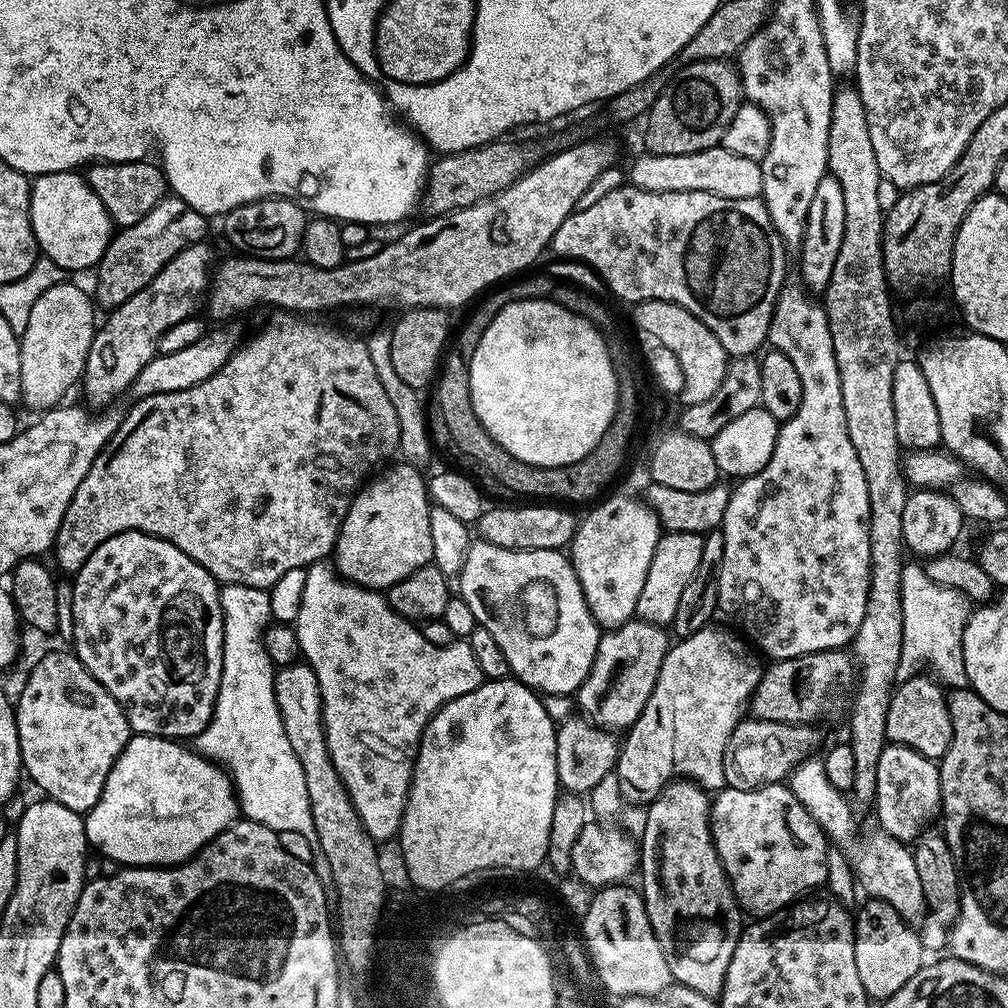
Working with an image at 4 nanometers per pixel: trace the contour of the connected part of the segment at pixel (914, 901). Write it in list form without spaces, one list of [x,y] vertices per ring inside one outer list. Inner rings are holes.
[[[876,830],[873,836],[864,836],[857,842],[856,849],[850,852],[850,860],[859,887],[861,884],[871,899],[894,906],[894,910],[898,910],[898,914],[909,922],[916,922],[920,915],[925,915],[926,905],[922,882],[918,878],[918,866],[914,866],[912,848],[905,841],[895,840],[883,830]]]

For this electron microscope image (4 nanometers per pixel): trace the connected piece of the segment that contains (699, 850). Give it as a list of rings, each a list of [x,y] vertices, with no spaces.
[[[677,778],[671,784],[666,785],[646,808],[646,830],[638,838],[638,877],[640,876],[641,885],[639,884],[639,887],[642,889],[644,905],[646,906],[646,918],[650,918],[650,926],[658,938],[658,946],[662,946],[662,954],[666,954],[666,966],[670,966],[673,981],[681,988],[693,988],[698,990],[698,994],[716,998],[719,997],[722,986],[726,982],[726,970],[730,970],[730,958],[734,958],[734,946],[738,946],[740,941],[742,909],[736,902],[736,895],[730,886],[726,870],[718,858],[718,850],[712,837],[711,814],[712,800],[709,793],[699,784],[694,784],[691,780]]]

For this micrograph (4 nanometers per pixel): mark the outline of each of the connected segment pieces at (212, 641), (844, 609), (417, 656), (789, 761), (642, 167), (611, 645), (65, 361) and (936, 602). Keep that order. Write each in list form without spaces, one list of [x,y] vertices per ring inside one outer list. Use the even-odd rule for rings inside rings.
[[[119,532],[117,536],[111,536],[106,542],[102,542],[102,546],[98,546],[94,550],[94,554],[90,554],[90,558],[86,558],[86,562],[80,567],[79,572],[75,573],[74,579],[71,581],[73,588],[73,616],[74,616],[74,632],[71,643],[74,647],[74,654],[86,666],[86,670],[108,691],[117,702],[124,705],[124,713],[128,719],[128,726],[133,733],[142,736],[163,736],[165,738],[175,738],[177,741],[187,741],[189,738],[195,738],[202,734],[202,730],[206,730],[208,723],[212,721],[212,715],[216,709],[216,695],[218,694],[218,686],[222,682],[222,650],[224,649],[224,615],[222,614],[222,606],[220,605],[221,585],[215,576],[209,574],[205,568],[198,566],[198,562],[194,562],[182,550],[178,550],[178,546],[174,546],[168,540],[163,540],[157,536],[151,536],[145,532]]]
[[[785,286],[781,288],[780,297],[776,299],[776,305],[770,318],[767,343],[775,351],[786,354],[786,358],[790,358],[794,370],[798,370],[798,378],[802,382],[802,402],[798,406],[796,414],[780,424],[780,432],[776,435],[776,445],[770,462],[766,462],[766,466],[758,474],[743,477],[737,483],[740,485],[731,489],[732,497],[726,506],[722,525],[724,557],[716,583],[718,586],[716,603],[719,611],[725,612],[737,624],[735,627],[749,641],[756,640],[755,647],[765,657],[768,655],[769,661],[774,661],[798,658],[811,652],[847,649],[858,634],[858,626],[862,626],[862,618],[866,618],[866,598],[870,590],[872,563],[870,562],[870,494],[866,494],[866,474],[862,470],[862,462],[858,462],[854,442],[850,442],[850,434],[846,430],[846,410],[842,406],[842,382],[838,374],[838,362],[834,358],[834,342],[830,338],[828,314],[824,310],[823,303],[815,295],[805,291],[803,287]]]
[[[321,562],[311,564],[303,573],[304,589],[300,592],[300,609],[296,612],[294,627],[296,637],[300,643],[301,657],[314,670],[318,678],[318,686],[322,690],[322,710],[324,711],[324,730],[326,746],[330,750],[330,758],[346,790],[350,794],[350,802],[354,802],[354,810],[358,812],[358,818],[365,830],[372,835],[373,840],[383,842],[397,835],[400,831],[400,823],[404,817],[404,807],[408,801],[408,787],[412,784],[412,771],[416,765],[416,751],[420,748],[420,739],[424,737],[424,727],[432,720],[432,716],[446,702],[458,698],[462,694],[470,694],[470,690],[478,690],[485,679],[482,670],[478,670],[478,658],[474,658],[474,650],[470,650],[467,639],[457,638],[450,646],[434,646],[426,642],[426,638],[420,633],[419,627],[413,621],[400,616],[387,599],[379,591],[364,588],[344,579],[331,563]]]
[[[755,718],[741,719],[740,724],[730,734],[728,749],[724,755],[724,783],[730,788],[761,788],[767,784],[778,784],[787,781],[791,777],[792,769],[809,755],[808,752],[820,736],[817,729],[811,724],[779,724],[778,722],[766,722]]]
[[[722,146],[702,150],[694,154],[643,154],[632,164],[628,176],[631,187],[651,192],[709,192],[722,198],[757,198],[762,190],[762,170],[760,161],[742,158]]]
[[[639,618],[627,620],[617,628],[609,628],[601,635],[598,654],[594,654],[594,666],[590,666],[586,682],[582,682],[574,694],[574,701],[581,708],[579,711],[597,728],[627,730],[642,714],[670,647],[667,635],[669,633],[661,625]]]
[[[57,282],[30,309],[30,322],[26,322],[26,330],[19,333],[22,358],[20,400],[26,407],[33,408],[36,414],[57,407],[63,401],[60,399],[67,394],[68,387],[83,377],[97,329],[94,324],[97,309],[92,304],[93,297],[78,286],[71,282]]]
[[[918,562],[905,563],[902,572],[902,658],[895,671],[897,683],[904,683],[917,675],[922,666],[931,666],[931,673],[949,689],[965,688],[965,658],[962,656],[962,634],[972,613],[969,597],[961,591],[939,585],[927,576],[925,567]]]

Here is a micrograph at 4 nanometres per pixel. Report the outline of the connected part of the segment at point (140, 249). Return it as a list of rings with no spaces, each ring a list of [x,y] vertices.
[[[166,196],[154,206],[146,217],[135,223],[134,226],[119,229],[111,238],[103,252],[95,271],[97,286],[94,293],[95,299],[105,304],[105,309],[117,308],[126,302],[138,290],[148,285],[162,267],[171,258],[179,254],[182,249],[191,244],[199,243],[206,237],[207,217],[188,206],[182,199],[175,196]]]

